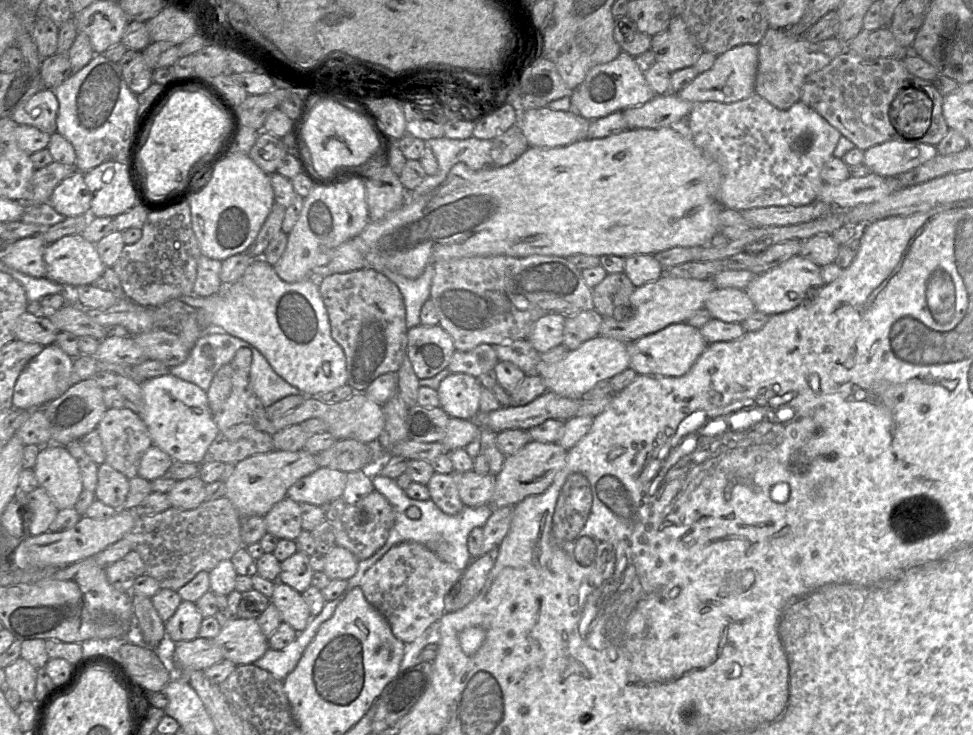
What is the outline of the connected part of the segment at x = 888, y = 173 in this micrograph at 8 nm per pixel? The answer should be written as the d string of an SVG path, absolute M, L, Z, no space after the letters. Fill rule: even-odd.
M888 141L864 151L864 165L885 178L896 177L926 163L938 154L933 145Z

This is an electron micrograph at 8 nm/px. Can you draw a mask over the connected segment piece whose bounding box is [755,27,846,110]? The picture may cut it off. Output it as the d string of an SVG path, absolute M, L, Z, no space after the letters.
M769 27L758 44L755 93L780 110L790 108L800 100L805 78L827 66L845 47L836 36L813 43L802 36L791 36L784 29Z

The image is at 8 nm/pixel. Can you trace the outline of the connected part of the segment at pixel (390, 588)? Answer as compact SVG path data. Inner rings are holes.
M403 542L391 547L365 573L360 587L366 600L388 621L393 635L408 644L440 620L445 613L445 597L457 586L462 574L425 545Z

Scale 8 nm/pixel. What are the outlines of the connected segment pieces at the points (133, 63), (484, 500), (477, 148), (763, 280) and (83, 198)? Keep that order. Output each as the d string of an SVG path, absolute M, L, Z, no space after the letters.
M127 49L118 63L127 86L136 95L144 92L153 83L153 69L147 65L142 51Z
M473 470L452 473L460 498L465 506L490 505L495 490L496 476L480 475Z
M443 136L441 138L426 140L425 147L426 146L431 148L437 159L438 172L433 176L426 175L419 186L417 186L413 191L408 191L412 193L412 195L427 194L431 190L435 189L446 179L450 169L459 162L465 163L473 170L481 170L482 168L491 166L492 140L478 139L474 136L467 139L450 139Z
M796 255L773 269L757 274L744 290L755 305L755 312L772 316L796 308L814 289L824 284L821 267L803 256Z
M75 171L53 190L49 203L64 217L87 216L90 213L91 194L83 174Z

